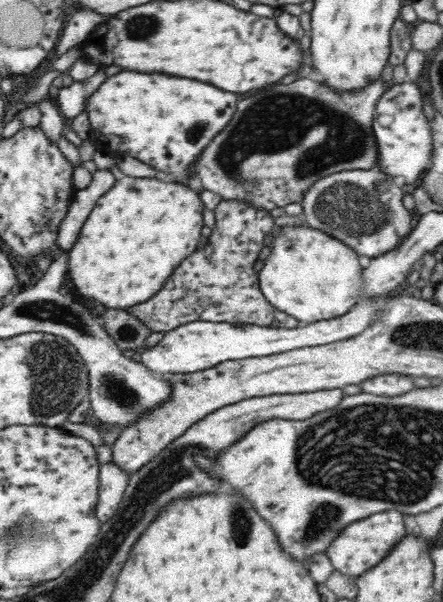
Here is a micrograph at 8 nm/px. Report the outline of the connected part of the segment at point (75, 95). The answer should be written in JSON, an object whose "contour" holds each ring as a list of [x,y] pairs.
{"contour":[[[100,67],[84,84],[73,82],[73,86],[70,88],[60,89],[56,103],[61,116],[63,115],[67,119],[79,116],[83,110],[86,110],[85,99],[89,99],[95,91],[99,90],[105,80],[107,80],[105,68]]]}

